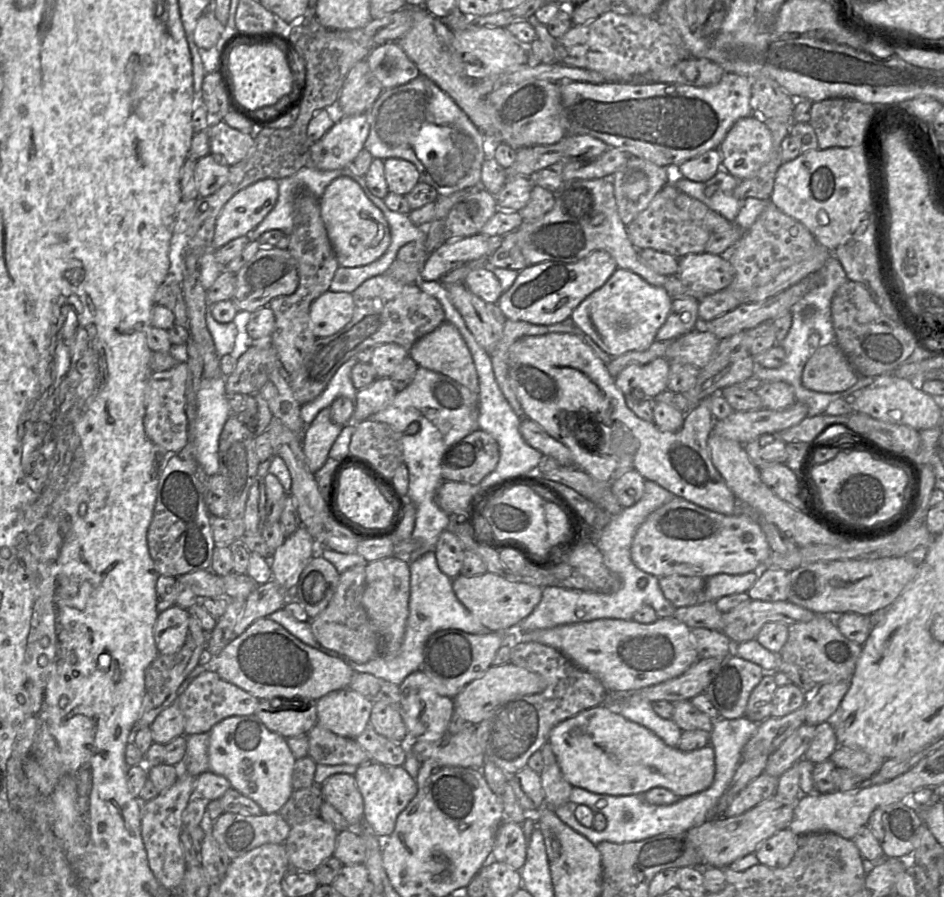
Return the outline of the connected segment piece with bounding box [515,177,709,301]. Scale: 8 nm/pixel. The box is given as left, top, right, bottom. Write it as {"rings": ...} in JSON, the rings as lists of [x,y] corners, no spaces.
{"rings":[[[611,177],[569,180],[555,192],[554,207],[544,216],[524,220],[515,230],[517,241],[528,265],[546,261],[574,263],[596,250],[609,253],[619,268],[630,270],[649,284],[664,288],[672,298],[693,297],[699,301],[709,295],[683,283],[677,275],[664,276],[648,266],[627,234],[619,217]]]}

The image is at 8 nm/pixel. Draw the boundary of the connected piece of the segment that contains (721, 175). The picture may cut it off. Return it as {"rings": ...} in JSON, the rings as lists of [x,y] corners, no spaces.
{"rings":[[[671,169],[669,184],[674,184],[681,192],[704,203],[730,222],[735,222],[744,203],[744,200],[733,196],[739,180],[723,169],[706,182],[688,180],[681,177],[677,170]]]}

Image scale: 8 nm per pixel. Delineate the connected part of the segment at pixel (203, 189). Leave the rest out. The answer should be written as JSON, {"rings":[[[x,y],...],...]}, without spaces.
{"rings":[[[211,153],[198,159],[195,164],[194,177],[199,197],[216,192],[226,182],[229,167]]]}

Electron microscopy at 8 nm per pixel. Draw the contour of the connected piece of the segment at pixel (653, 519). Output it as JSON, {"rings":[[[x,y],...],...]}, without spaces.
{"rings":[[[677,496],[646,518],[631,546],[631,558],[636,567],[658,578],[683,575],[707,579],[720,573],[745,574],[759,571],[770,554],[764,532],[747,515],[723,515]]]}

